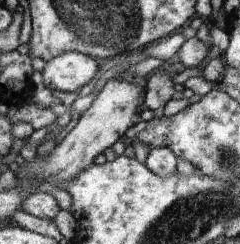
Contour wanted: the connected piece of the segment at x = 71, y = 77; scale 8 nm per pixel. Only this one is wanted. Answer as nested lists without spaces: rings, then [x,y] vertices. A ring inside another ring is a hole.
[[[69,51],[47,61],[41,74],[48,89],[78,93],[96,76],[98,66],[98,61],[94,57]]]

